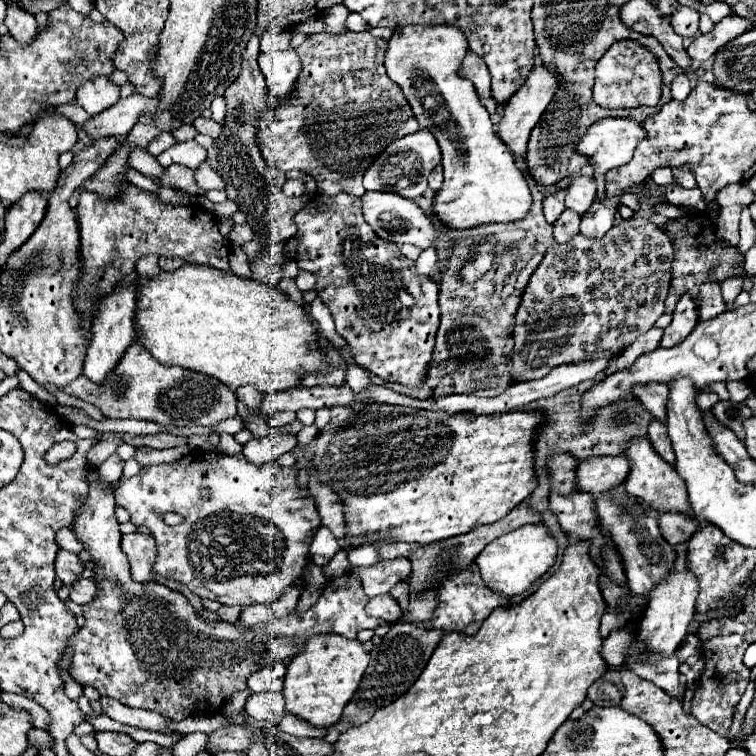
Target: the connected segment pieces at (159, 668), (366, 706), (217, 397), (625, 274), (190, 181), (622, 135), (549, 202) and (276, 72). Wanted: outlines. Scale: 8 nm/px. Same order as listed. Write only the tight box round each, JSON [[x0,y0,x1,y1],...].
[[68,464,382,722],[324,622,444,744],[60,340,236,426],[510,206,674,380],[158,166,204,194],[576,118,644,200],[544,190,566,224],[258,48,302,96]]

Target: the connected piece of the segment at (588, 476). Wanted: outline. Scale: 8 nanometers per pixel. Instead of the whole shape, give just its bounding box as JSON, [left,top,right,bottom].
[576,456,630,496]

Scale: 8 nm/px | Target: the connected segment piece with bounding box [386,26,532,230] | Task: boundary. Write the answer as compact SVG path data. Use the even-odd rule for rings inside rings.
M404 26L390 38L388 52L386 52L386 70L390 80L402 88L416 120L420 122L420 126L428 128L436 136L442 148L444 184L436 192L432 214L446 228L456 228L456 230L474 228L480 224L494 224L494 222L510 224L522 220L532 206L532 194L528 182L524 174L518 170L512 152L494 132L490 114L480 104L480 98L474 86L470 84L470 80L458 76L458 68L466 52L468 48L466 48L464 34L458 28L450 28L450 26Z

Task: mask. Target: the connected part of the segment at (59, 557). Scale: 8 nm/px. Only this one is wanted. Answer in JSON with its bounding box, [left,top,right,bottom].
[56,550,82,586]

